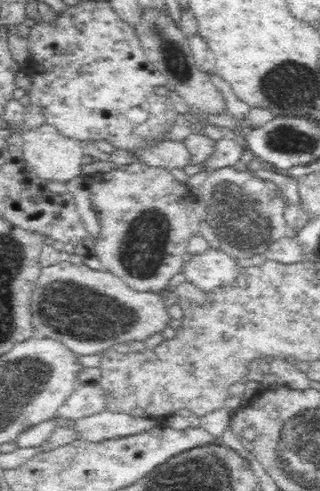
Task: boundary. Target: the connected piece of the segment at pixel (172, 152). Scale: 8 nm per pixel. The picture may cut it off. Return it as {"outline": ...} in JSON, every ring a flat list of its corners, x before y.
{"outline":[[169,140,155,144,150,148,141,148,133,152,140,162,152,167,161,167,168,170,183,170,191,165,191,151,183,141]]}

